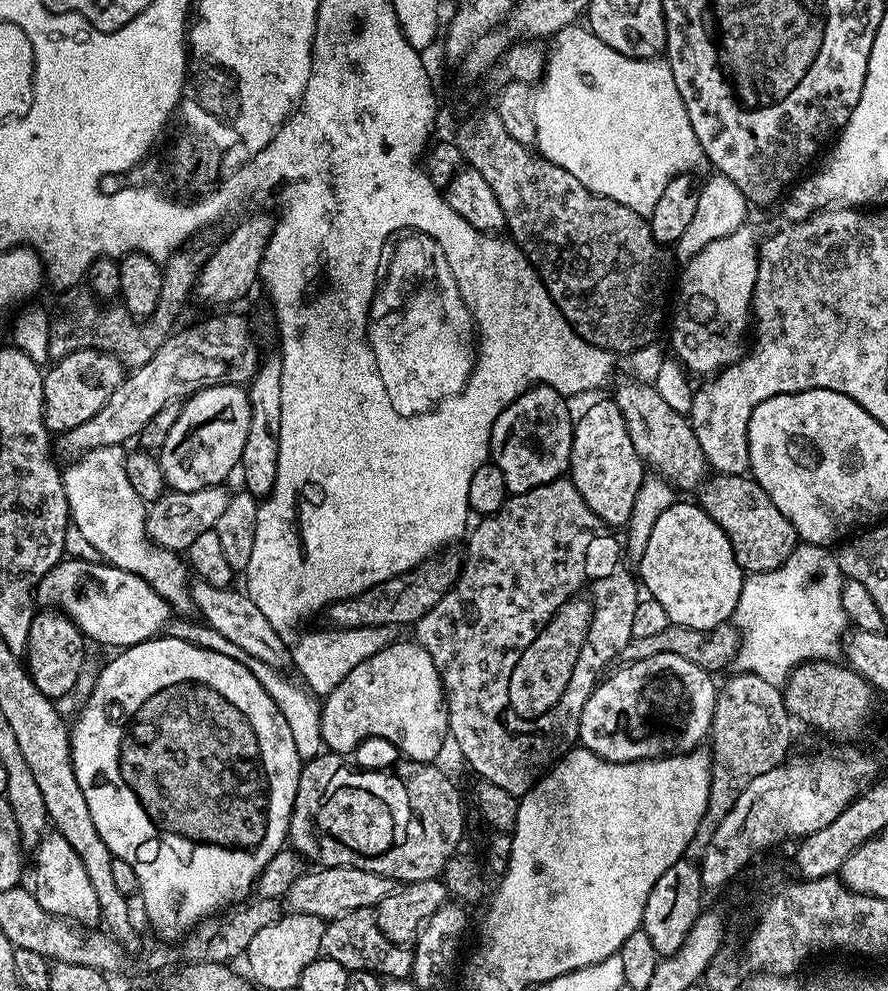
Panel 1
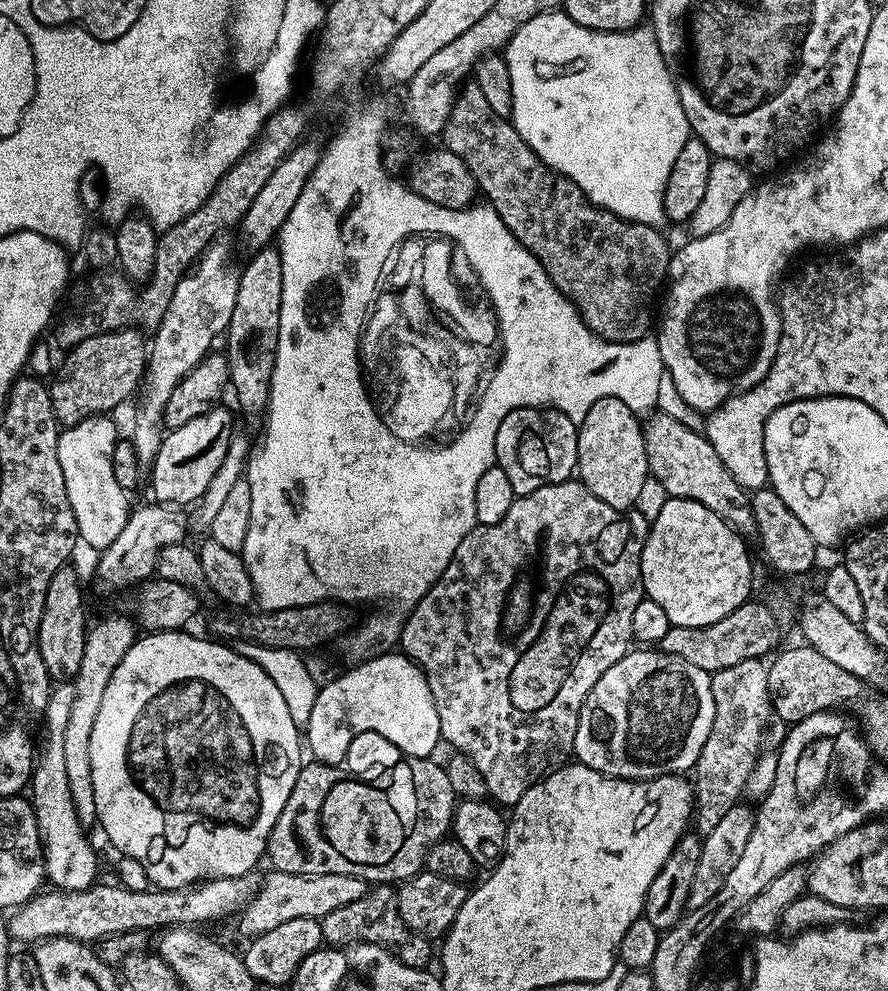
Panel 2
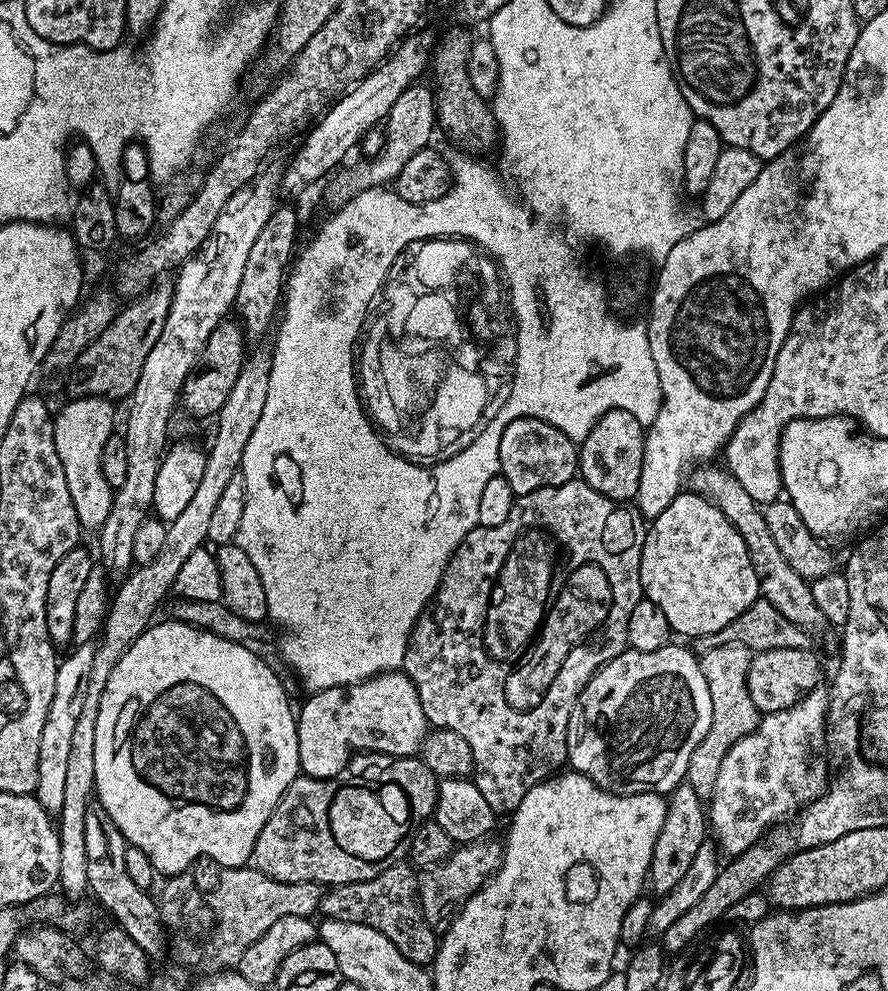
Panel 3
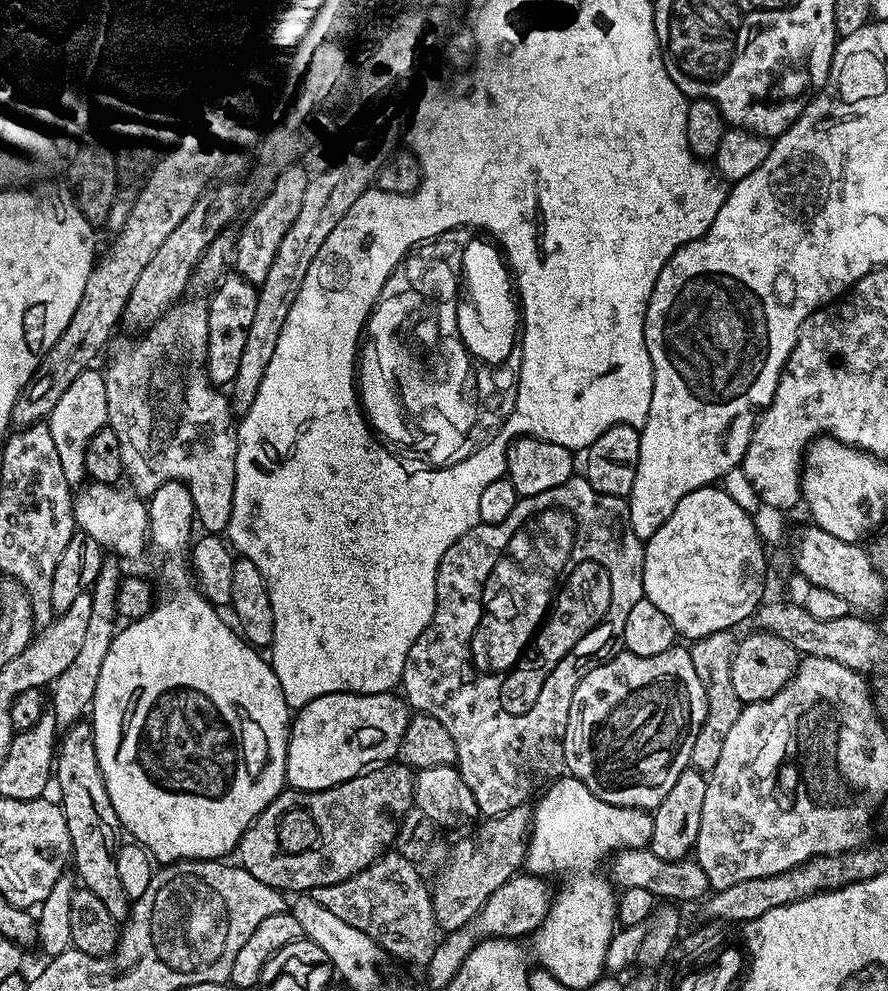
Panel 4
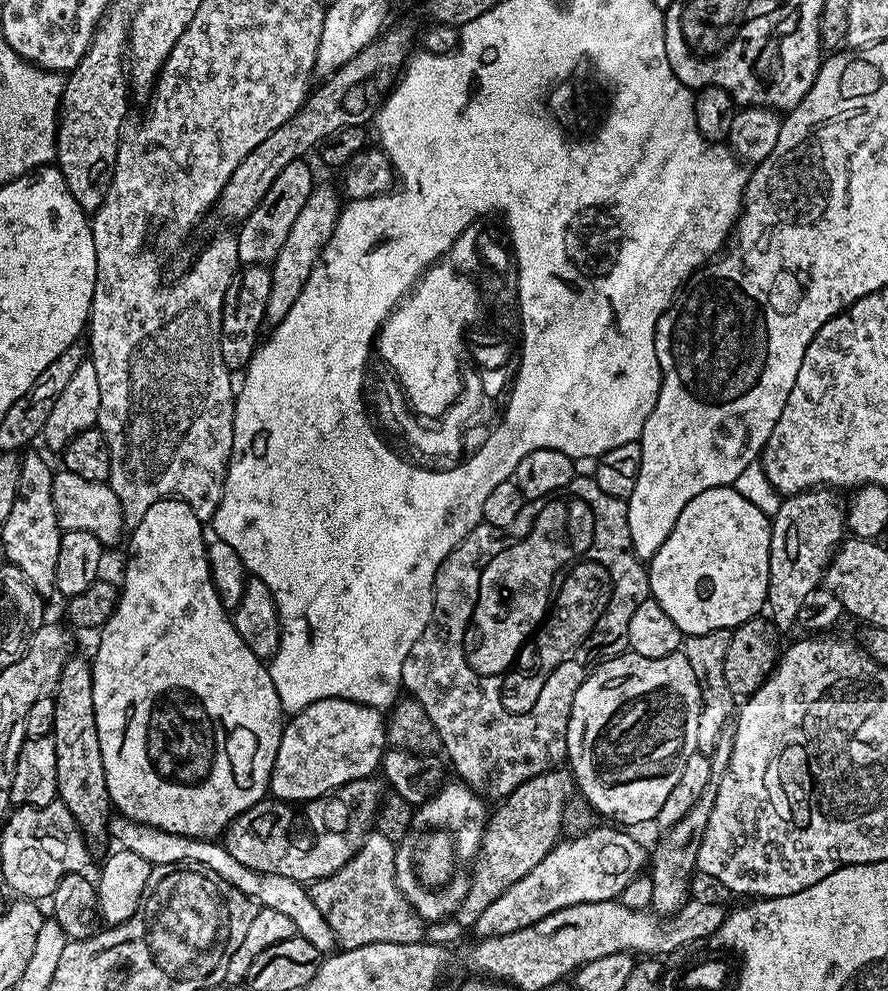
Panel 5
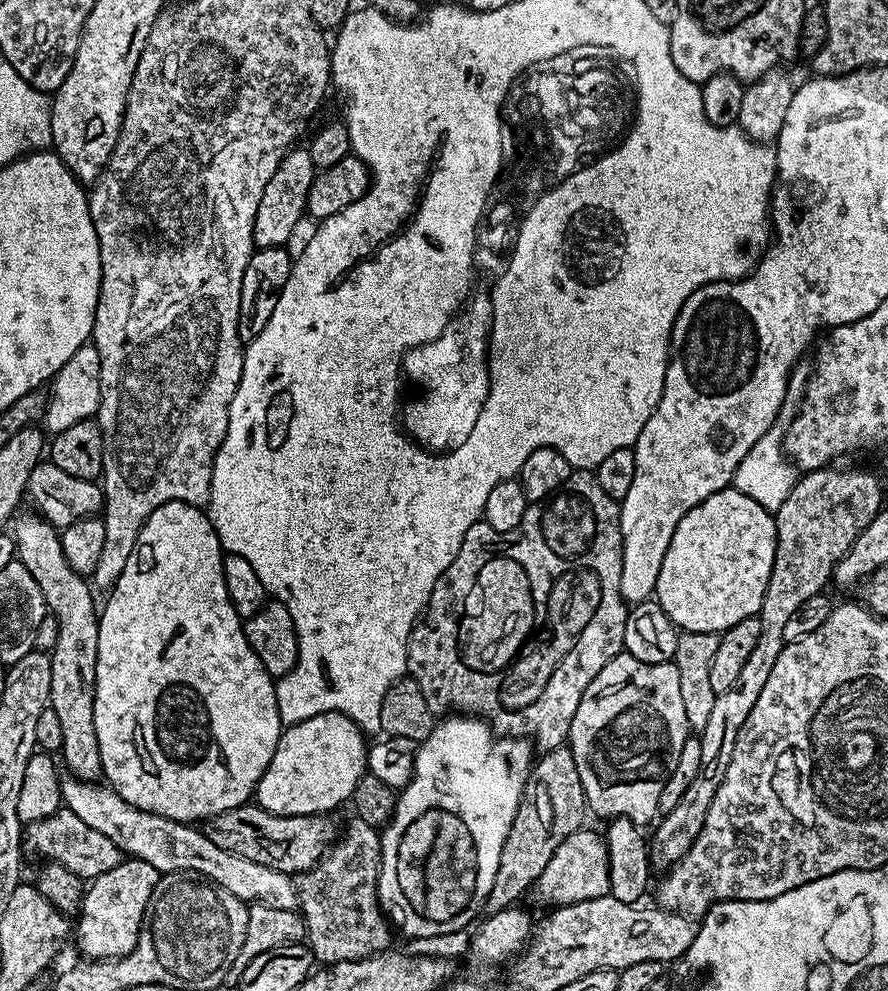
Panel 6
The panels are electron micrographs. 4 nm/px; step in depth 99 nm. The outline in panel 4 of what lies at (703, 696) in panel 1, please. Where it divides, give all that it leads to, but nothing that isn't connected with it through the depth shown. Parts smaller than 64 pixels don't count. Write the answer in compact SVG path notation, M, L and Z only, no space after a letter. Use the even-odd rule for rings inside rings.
M673 646L653 656L621 651L587 669L578 682L564 735L564 766L602 802L647 812L654 810L670 794L678 774L690 767L694 741L704 725L708 703L706 690L694 671L692 653L687 647L680 647Z

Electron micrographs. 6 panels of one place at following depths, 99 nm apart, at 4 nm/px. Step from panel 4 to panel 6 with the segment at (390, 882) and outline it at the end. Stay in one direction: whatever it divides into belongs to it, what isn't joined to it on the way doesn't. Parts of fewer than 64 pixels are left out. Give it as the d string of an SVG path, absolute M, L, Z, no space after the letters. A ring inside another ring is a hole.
M352 818L348 825L343 825L342 835L325 852L319 862L310 870L295 873L296 902L298 911L304 918L306 943L312 955L321 965L366 960L380 952L387 952L393 947L393 929L380 907L378 878L380 877L380 837L381 833L366 822Z

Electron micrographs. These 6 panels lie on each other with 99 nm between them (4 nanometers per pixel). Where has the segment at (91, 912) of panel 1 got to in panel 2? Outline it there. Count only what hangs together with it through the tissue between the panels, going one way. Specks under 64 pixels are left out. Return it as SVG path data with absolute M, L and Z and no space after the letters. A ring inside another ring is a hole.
M60 682L55 685L46 702L42 719L44 719L44 749L39 749L38 759L35 761L30 781L30 803L34 810L34 818L38 822L40 845L44 851L44 874L47 883L53 889L62 892L77 892L83 888L90 888L97 883L96 852L87 840L86 830L81 827L80 820L74 810L74 802L70 798L70 782L66 782L66 762L62 747L62 734L66 734L66 721L70 719L70 709L74 703L74 686L71 682Z

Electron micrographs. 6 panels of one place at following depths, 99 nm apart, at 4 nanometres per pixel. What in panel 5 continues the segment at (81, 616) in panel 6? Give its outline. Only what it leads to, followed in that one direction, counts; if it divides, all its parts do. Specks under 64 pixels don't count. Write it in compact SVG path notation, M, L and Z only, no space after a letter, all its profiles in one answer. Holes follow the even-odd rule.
M79 654L73 655L60 675L60 684L54 693L54 750L58 754L59 800L74 814L76 825L89 841L95 842L109 835L108 822L113 811L108 796L106 774L102 766L102 750L98 742L98 726L94 718L94 694L92 693L92 666Z

